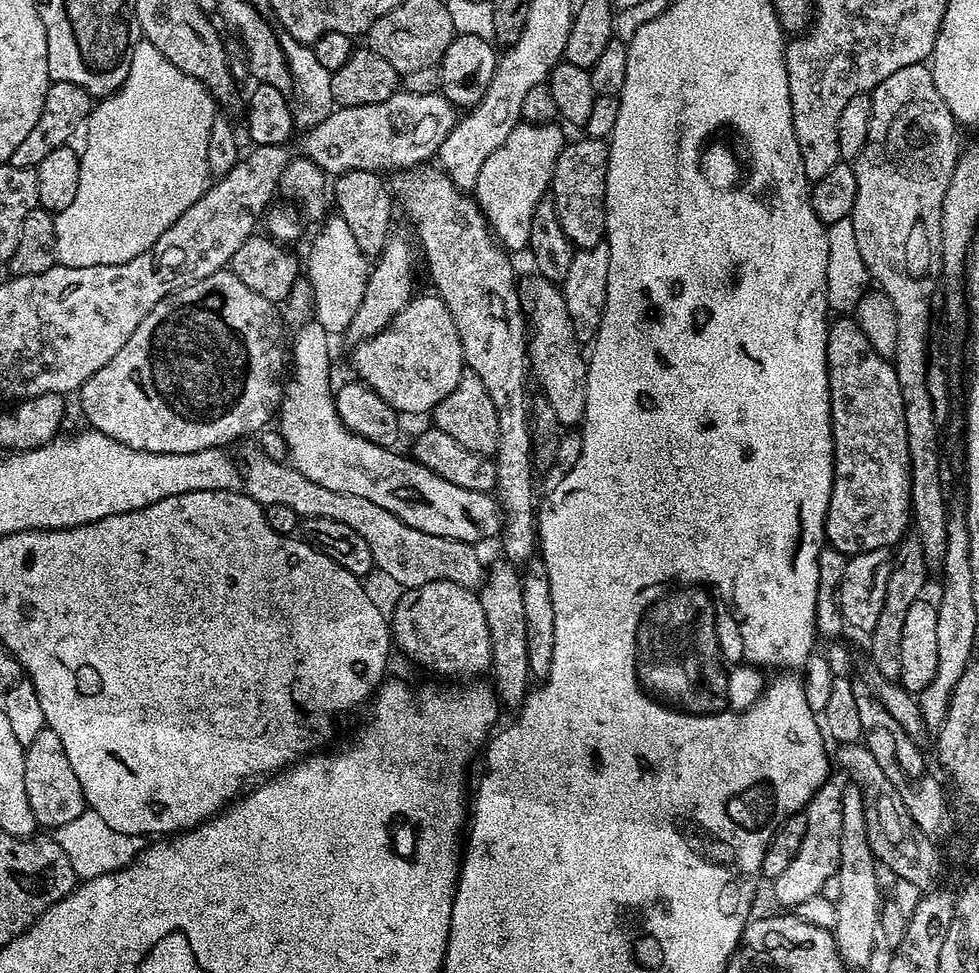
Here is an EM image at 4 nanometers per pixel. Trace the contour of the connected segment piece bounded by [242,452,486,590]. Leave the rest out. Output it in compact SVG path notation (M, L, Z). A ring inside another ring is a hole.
M248 452L242 459L242 488L261 506L282 502L290 506L302 518L321 516L346 522L366 542L372 551L372 563L377 569L387 572L395 581L400 582L404 590L417 588L426 582L449 580L463 588L479 589L486 579L486 564L480 561L475 543L467 544L454 538L442 538L438 534L426 534L406 526L402 518L374 506L366 498L346 494L338 490L326 490L318 482L312 482L306 474L287 463L279 464L272 456L264 452Z

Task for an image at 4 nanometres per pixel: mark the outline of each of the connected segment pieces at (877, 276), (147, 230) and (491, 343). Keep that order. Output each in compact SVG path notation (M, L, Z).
M927 63L906 66L890 74L879 88L872 89L870 110L870 134L866 146L856 157L856 181L858 194L854 198L851 222L854 238L858 238L858 254L868 268L869 277L878 283L879 291L890 298L896 311L896 349L890 354L894 370L898 374L898 386L902 390L902 406L906 410L907 450L911 460L911 504L915 535L922 542L927 570L930 574L943 571L946 556L946 522L949 503L946 502L940 474L940 448L938 434L941 425L934 414L934 402L928 389L928 335L932 332L932 295L938 292L940 270L940 223L942 222L942 198L946 198L946 186L954 174L958 159L956 131L958 125L946 106L938 86L934 86L931 67Z
M150 41L137 42L126 82L119 92L103 97L86 121L88 137L80 152L78 195L66 210L55 213L57 261L66 268L124 264L156 245L209 187L206 146L216 111L204 85L178 70Z
M430 167L397 171L390 180L390 188L399 203L400 200L404 203L404 212L416 227L416 236L428 259L428 276L436 287L435 295L446 302L450 318L458 326L467 371L482 378L482 386L486 386L486 394L490 394L490 402L494 402L498 414L494 494L502 516L505 511L501 553L504 558L518 556L529 561L538 548L538 532L532 478L526 316L518 293L518 276L512 273L509 253L492 235L480 205L471 195L457 191L439 167Z

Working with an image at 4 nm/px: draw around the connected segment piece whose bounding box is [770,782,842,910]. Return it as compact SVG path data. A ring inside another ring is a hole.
M826 782L808 800L808 807L802 815L806 818L806 836L802 838L802 846L798 846L798 854L794 854L794 862L790 862L783 874L778 874L776 880L771 881L770 888L776 895L780 904L785 904L785 909L792 910L798 904L806 902L807 899L821 895L822 886L830 884L836 875L836 868L840 865L840 831L842 830L842 806L840 805L841 789L835 788L832 782Z

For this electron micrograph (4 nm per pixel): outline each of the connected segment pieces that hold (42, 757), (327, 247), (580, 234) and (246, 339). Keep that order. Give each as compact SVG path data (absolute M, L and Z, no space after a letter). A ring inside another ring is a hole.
M44 727L42 734L37 734L34 742L30 742L24 749L26 754L26 798L30 798L30 810L34 810L37 825L44 830L54 830L58 826L66 826L66 822L74 822L78 814L86 811L82 786L78 786L78 777L70 767L70 758L66 758L66 750L58 739L54 730Z
M339 214L331 216L323 221L320 226L322 228L312 242L308 264L306 260L306 276L312 287L315 321L330 336L336 336L336 334L343 335L347 331L358 312L358 307L362 304L370 266L367 257L363 256L358 248L358 242L355 241L346 220Z
M583 138L565 143L562 151L558 154L558 162L554 162L554 174L552 175L552 186L550 195L558 222L562 226L562 232L571 242L573 249L593 248L606 240L606 174L608 173L608 140L593 140Z
M231 270L215 272L190 286L179 288L165 300L158 302L154 310L150 310L150 314L141 322L138 330L134 330L134 334L130 336L130 342L126 342L126 346L122 346L122 350L118 350L118 354L106 366L102 366L102 370L98 370L98 374L91 376L81 386L78 393L80 408L95 431L106 434L118 444L130 446L133 450L146 450L154 454L194 454L207 448L224 448L231 440L236 440L239 436L248 436L251 432L266 427L271 420L273 423L274 417L279 413L282 377L286 372L286 340L284 344L283 330L285 331L282 327L281 309L273 301L262 298L260 294L254 294L254 290L250 290L250 286L246 286L246 282L239 280Z

